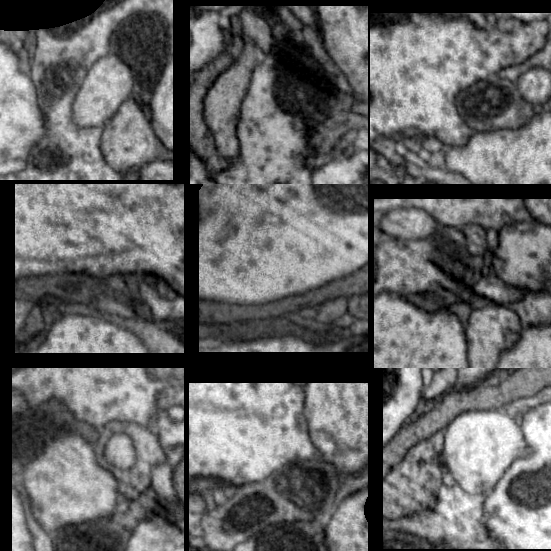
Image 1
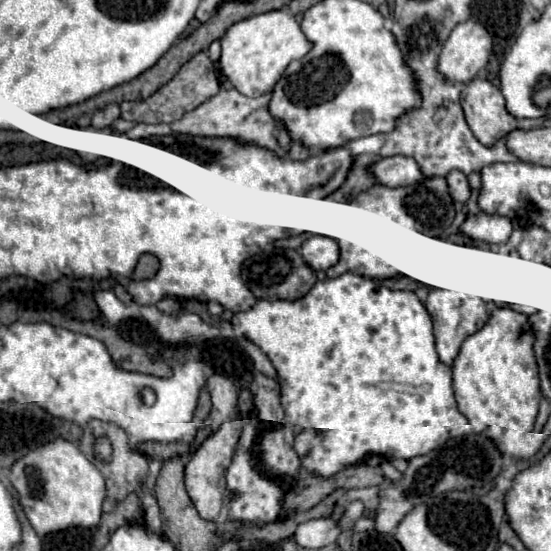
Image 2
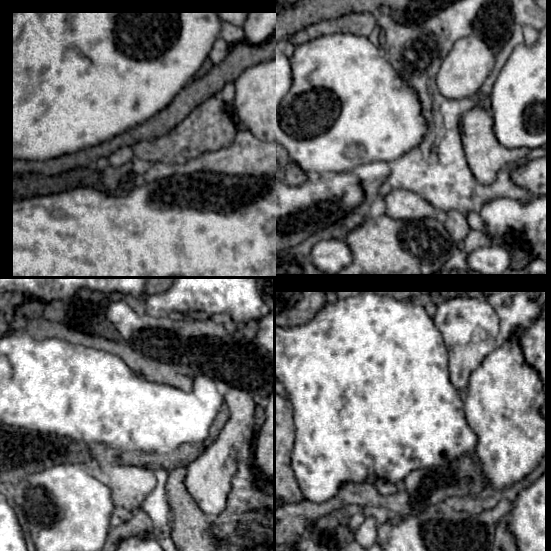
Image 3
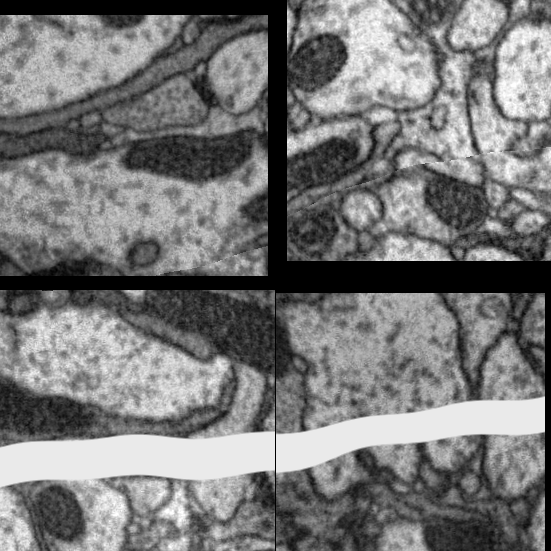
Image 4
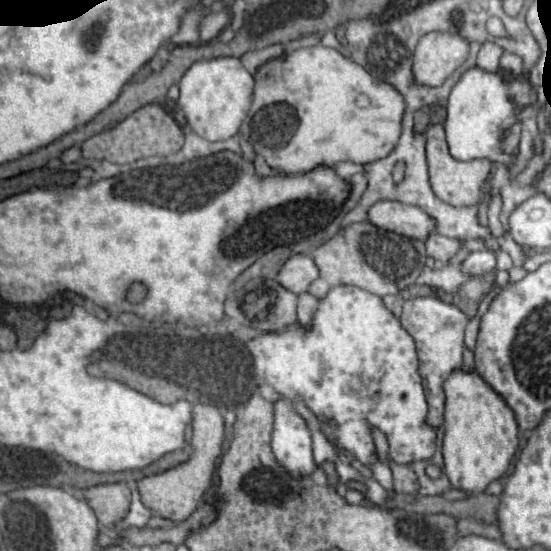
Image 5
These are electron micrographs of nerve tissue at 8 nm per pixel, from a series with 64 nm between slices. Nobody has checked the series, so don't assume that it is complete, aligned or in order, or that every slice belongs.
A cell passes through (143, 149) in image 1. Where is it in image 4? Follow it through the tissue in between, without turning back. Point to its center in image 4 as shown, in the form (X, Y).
(493, 134)

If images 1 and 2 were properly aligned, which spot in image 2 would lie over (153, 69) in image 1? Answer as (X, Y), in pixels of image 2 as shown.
(505, 41)

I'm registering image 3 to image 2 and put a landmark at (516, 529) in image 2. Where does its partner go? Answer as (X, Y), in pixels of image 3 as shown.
(512, 546)

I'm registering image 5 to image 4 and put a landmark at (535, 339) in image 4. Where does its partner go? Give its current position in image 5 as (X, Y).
(494, 355)

